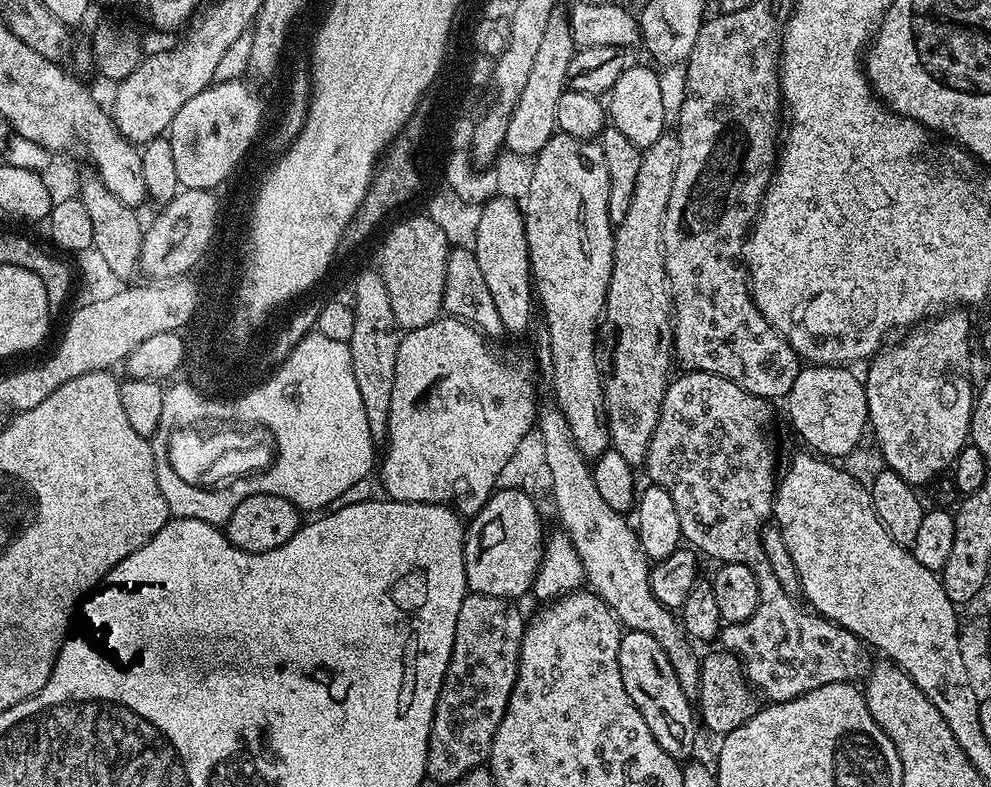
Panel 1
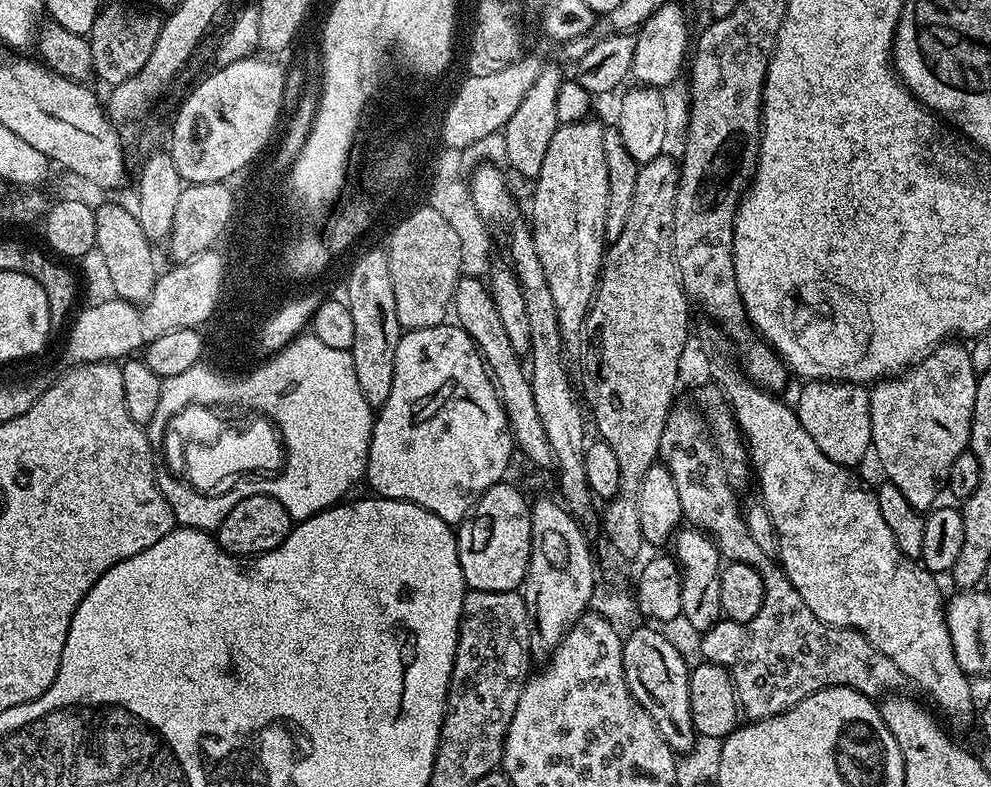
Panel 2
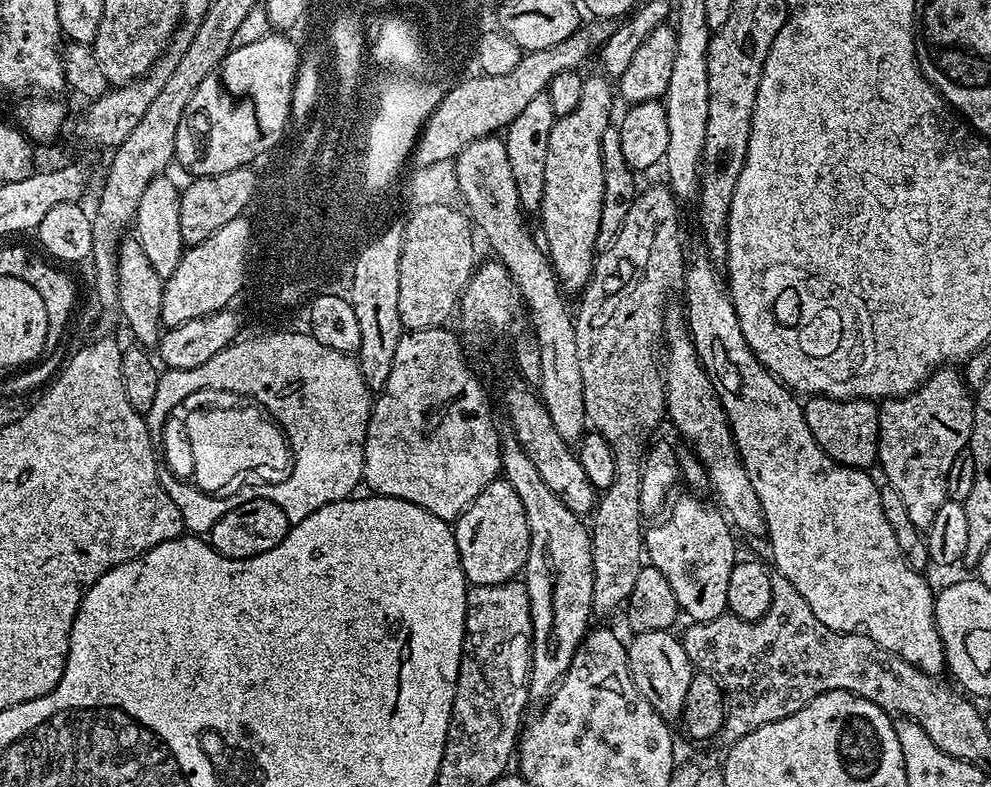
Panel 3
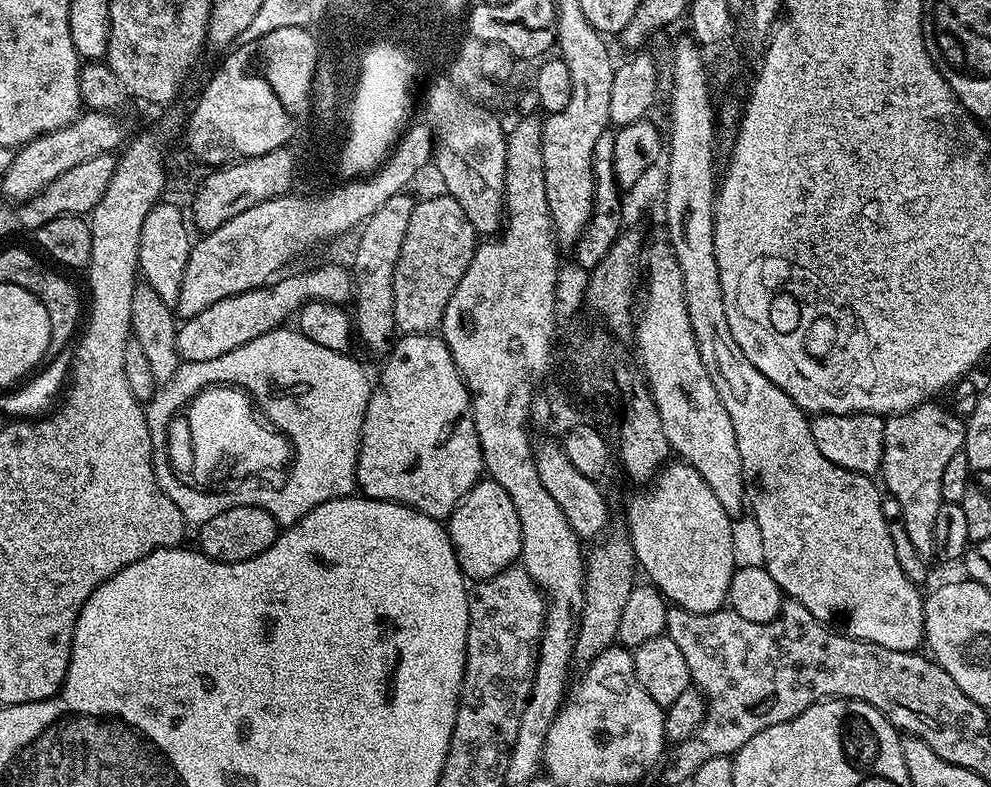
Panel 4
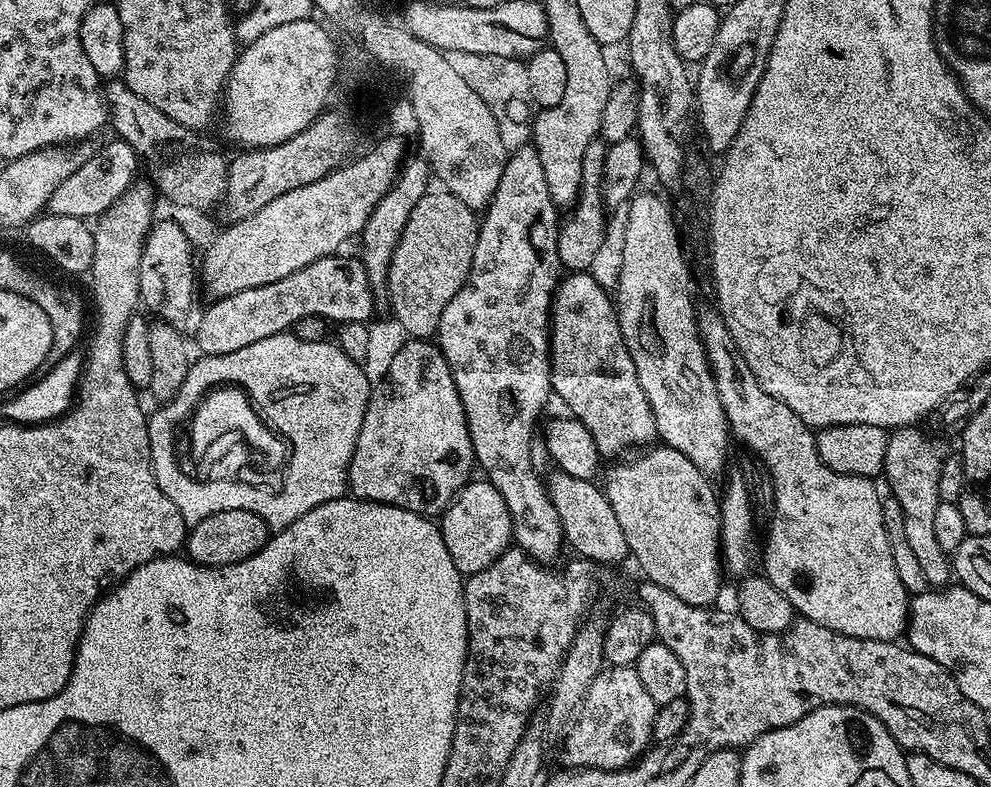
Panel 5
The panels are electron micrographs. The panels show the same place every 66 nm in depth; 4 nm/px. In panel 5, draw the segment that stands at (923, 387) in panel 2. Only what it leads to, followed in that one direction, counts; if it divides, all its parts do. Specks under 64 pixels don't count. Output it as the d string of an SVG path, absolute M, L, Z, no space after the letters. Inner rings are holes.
M920 426L897 428L889 435L882 476L883 479L888 479L887 491L894 498L898 498L898 506L902 506L910 551L916 556L921 569L926 573L928 585L940 590L954 576L949 553L944 552L942 546L938 546L934 535L934 510L938 510L942 502L938 494L938 474L942 474L942 462L946 449L942 441L927 436L922 429L923 427Z

